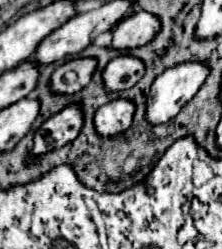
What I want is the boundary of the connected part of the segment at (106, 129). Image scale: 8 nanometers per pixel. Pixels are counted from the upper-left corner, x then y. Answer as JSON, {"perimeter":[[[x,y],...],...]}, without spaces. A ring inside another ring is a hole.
{"perimeter":[[[125,98],[111,100],[109,104],[101,106],[95,114],[95,128],[101,136],[115,136],[125,132],[133,122],[135,106]]]}

